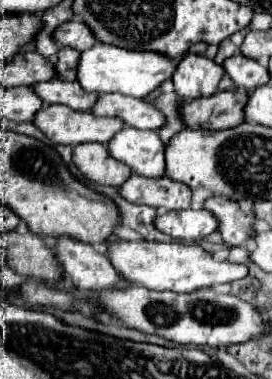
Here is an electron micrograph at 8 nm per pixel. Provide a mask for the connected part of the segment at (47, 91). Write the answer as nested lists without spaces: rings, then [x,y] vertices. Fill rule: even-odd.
[[[49,80],[47,84],[35,84],[35,90],[45,104],[65,104],[73,110],[91,110],[99,98],[99,94],[85,92],[79,82]]]

